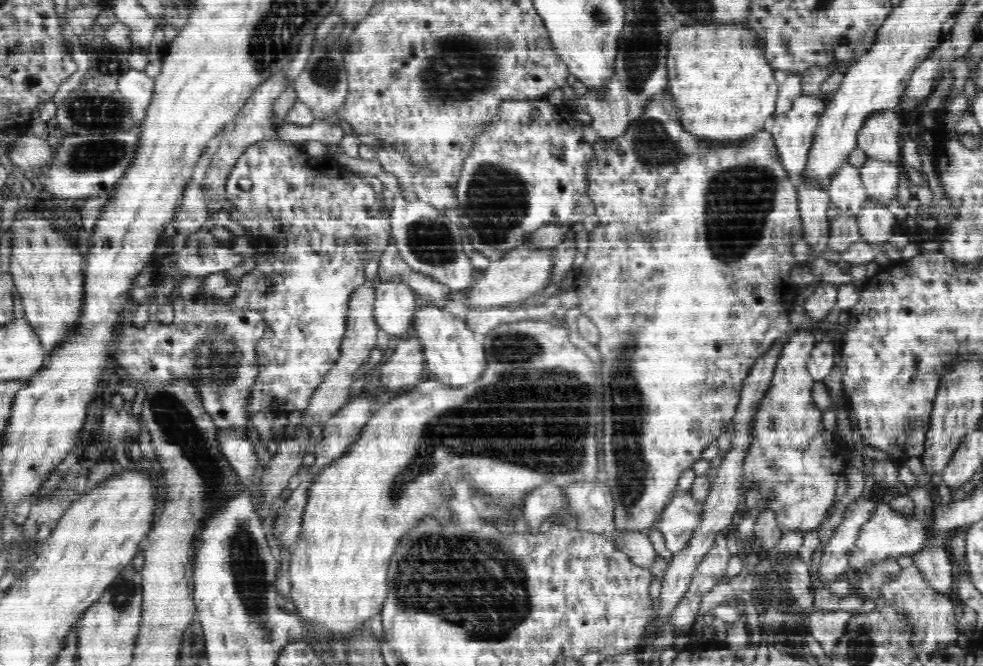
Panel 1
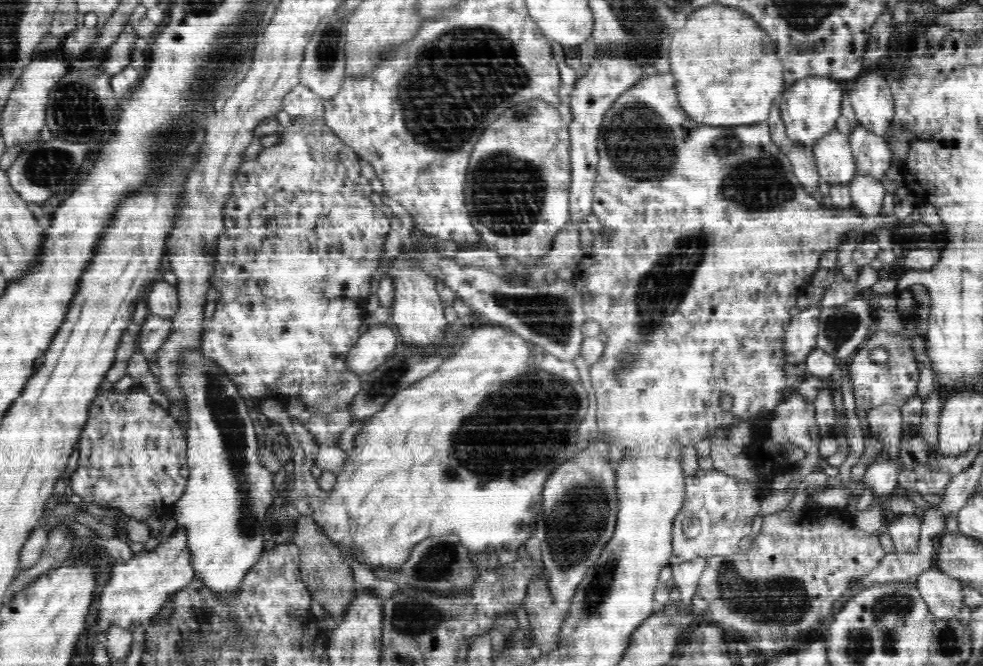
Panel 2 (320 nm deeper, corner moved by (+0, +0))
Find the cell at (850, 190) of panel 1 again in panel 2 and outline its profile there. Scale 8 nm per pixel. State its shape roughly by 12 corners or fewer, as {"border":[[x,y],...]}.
{"border":[[838,129],[813,147],[819,177],[847,185],[857,176],[849,136]]}

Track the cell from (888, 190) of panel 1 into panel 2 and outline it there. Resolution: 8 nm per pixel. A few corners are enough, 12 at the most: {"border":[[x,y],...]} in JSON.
{"border":[[858,124],[849,134],[857,175],[892,165],[887,138]]}

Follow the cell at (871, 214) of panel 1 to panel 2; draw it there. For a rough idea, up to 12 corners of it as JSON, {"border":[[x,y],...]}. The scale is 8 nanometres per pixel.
{"border":[[854,176],[852,206],[864,216],[880,215],[886,190],[872,176]]}

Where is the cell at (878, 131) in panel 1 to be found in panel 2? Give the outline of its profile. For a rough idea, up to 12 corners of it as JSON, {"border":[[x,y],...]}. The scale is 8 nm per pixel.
{"border":[[889,77],[856,78],[849,101],[862,127],[887,137],[894,118]]}

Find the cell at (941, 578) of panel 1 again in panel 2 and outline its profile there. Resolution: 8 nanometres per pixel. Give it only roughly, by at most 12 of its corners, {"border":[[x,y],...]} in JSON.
{"border":[[896,517],[887,533],[895,552],[916,552],[920,517]]}

